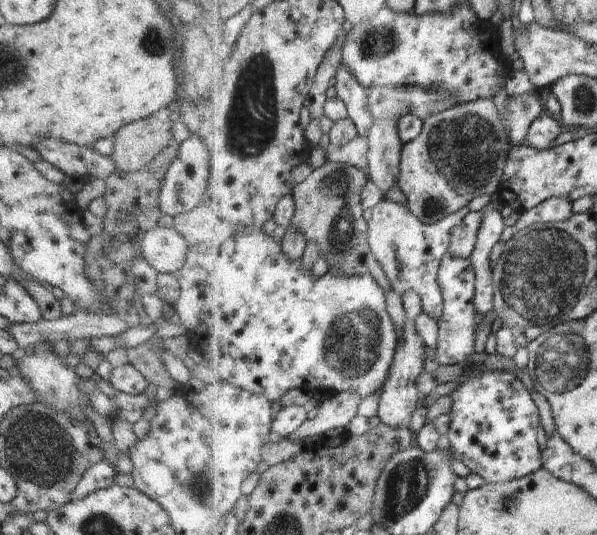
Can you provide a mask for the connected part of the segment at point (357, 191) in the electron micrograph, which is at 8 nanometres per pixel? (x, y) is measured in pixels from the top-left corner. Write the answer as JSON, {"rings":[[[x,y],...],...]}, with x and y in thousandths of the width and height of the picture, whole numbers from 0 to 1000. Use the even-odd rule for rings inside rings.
{"rings":[[[548,301],[496,348],[497,396],[491,421],[513,436],[516,450],[536,454],[553,508],[586,516],[600,510],[623,514],[653,548],[657,529],[623,469],[620,413],[610,406],[608,361],[620,336],[615,320],[596,308]]]}

